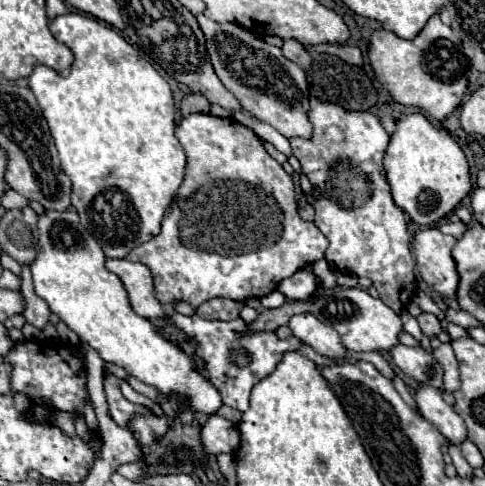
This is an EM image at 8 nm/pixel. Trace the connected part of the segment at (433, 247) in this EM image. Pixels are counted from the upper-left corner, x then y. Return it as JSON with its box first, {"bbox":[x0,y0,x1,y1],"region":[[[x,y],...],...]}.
{"bbox":[413,228,457,296],"region":[[[423,228],[413,238],[413,256],[421,278],[439,294],[453,296],[457,290],[457,270],[451,258],[455,238],[441,234],[437,228]]]}

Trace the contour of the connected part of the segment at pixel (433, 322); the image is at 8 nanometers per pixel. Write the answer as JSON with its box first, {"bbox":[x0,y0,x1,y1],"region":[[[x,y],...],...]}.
{"bbox":[417,314,439,338],"region":[[[421,314],[419,318],[417,318],[417,322],[419,322],[419,326],[421,326],[421,330],[423,330],[423,334],[427,336],[427,338],[435,338],[435,336],[439,336],[439,320],[433,316],[433,314]]]}

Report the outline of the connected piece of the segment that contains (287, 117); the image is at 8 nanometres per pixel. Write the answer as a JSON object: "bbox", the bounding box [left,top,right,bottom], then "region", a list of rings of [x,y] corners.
{"bbox":[195,14,311,138],"region":[[[197,14],[195,18],[205,34],[205,48],[215,74],[219,76],[223,86],[239,100],[241,108],[251,116],[271,124],[287,138],[311,138],[311,124],[307,120],[309,88],[305,70],[287,60],[281,54],[281,48],[255,38],[255,34],[241,28],[239,24],[219,24],[205,18],[203,14]]]}

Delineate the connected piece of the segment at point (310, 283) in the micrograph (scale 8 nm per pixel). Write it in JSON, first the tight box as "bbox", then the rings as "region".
{"bbox":[277,270,317,300],"region":[[[297,270],[291,278],[281,280],[277,290],[287,298],[287,300],[307,300],[313,296],[317,290],[317,280],[311,272],[307,270]]]}

